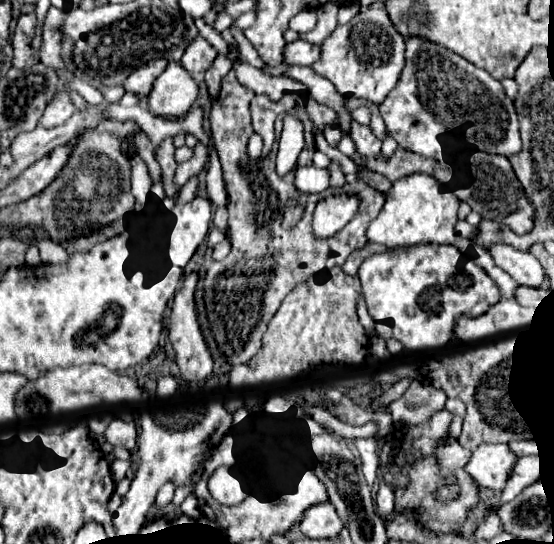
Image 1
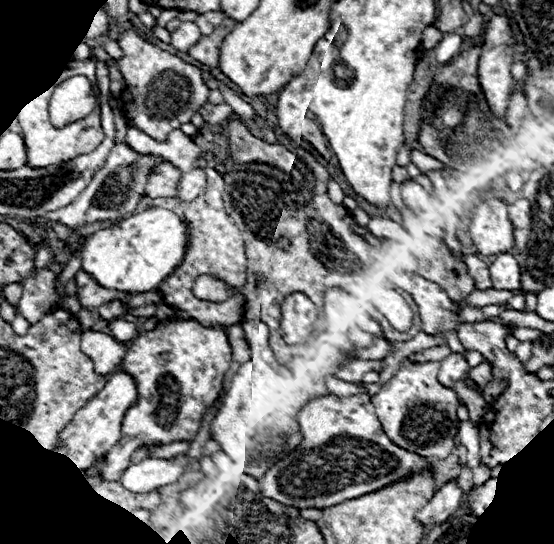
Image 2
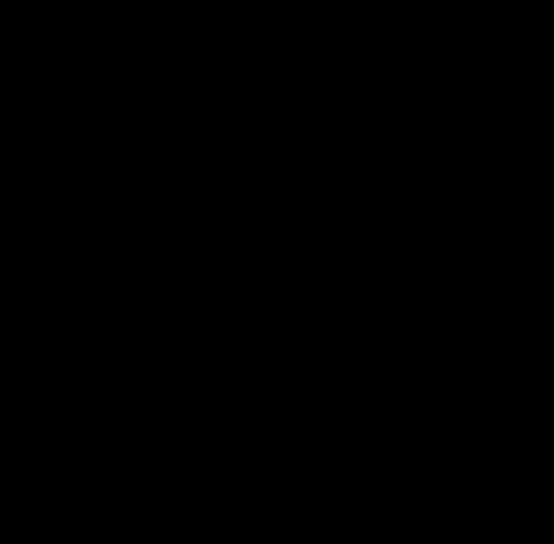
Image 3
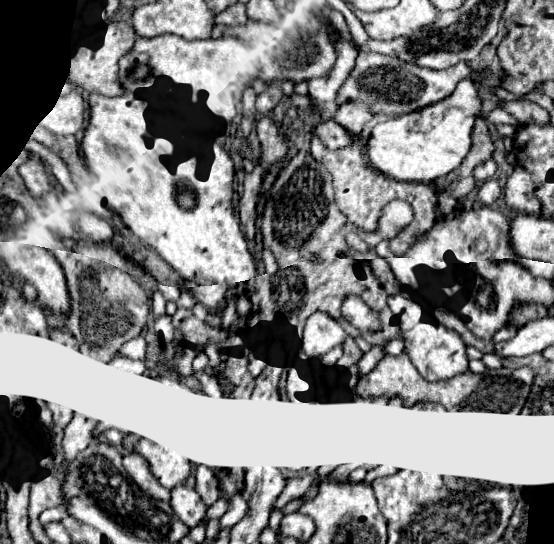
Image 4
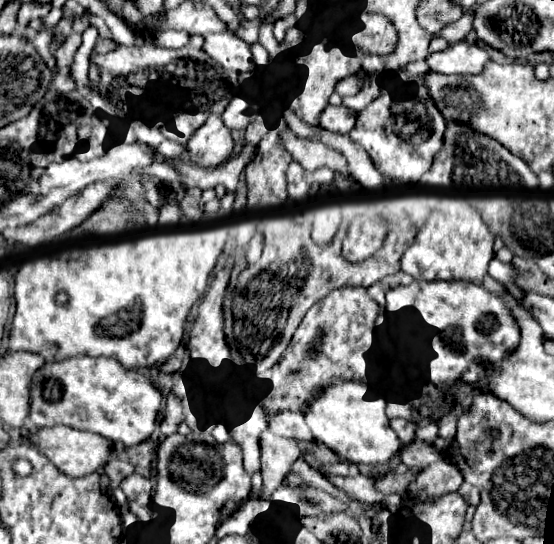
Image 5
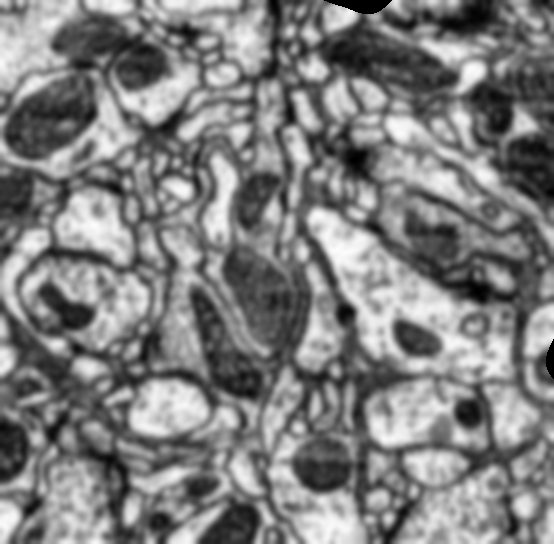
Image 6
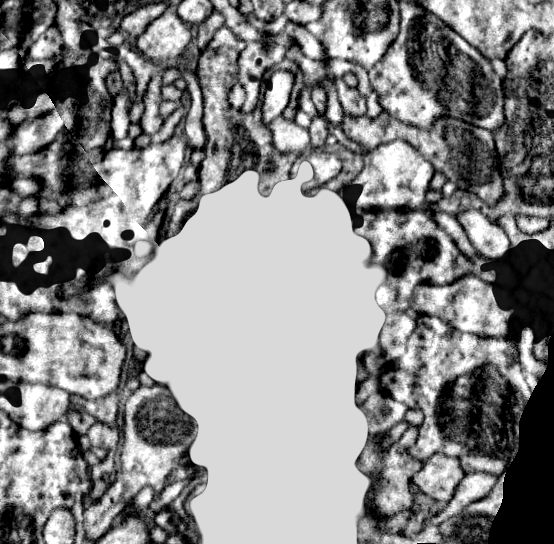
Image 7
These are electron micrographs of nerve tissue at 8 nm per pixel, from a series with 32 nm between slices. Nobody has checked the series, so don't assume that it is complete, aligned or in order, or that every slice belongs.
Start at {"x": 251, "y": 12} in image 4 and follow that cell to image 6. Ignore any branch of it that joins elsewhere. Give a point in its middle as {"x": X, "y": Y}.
{"x": 376, "y": 500}

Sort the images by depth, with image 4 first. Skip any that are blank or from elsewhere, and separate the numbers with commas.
4, 2, 7, 1, 5, 6

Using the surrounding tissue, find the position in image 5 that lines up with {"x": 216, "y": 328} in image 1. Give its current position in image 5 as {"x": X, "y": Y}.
{"x": 236, "y": 341}

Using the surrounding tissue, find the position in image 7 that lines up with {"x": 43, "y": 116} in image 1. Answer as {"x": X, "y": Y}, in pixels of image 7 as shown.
{"x": 34, "y": 45}

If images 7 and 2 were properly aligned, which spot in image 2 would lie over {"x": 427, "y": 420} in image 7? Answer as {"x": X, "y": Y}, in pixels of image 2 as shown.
{"x": 11, "y": 338}

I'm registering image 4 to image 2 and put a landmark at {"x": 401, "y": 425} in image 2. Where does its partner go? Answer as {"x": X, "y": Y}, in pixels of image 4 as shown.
{"x": 370, "y": 527}

